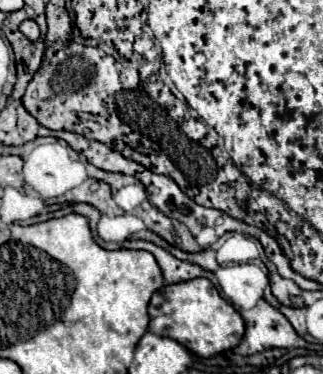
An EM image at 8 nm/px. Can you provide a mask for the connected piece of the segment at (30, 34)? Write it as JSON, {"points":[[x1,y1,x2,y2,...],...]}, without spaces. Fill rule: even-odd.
{"points":[[24,21,24,23,20,25,20,31,22,31,30,41,36,41,36,39,40,37,40,27,38,27,36,21]]}

